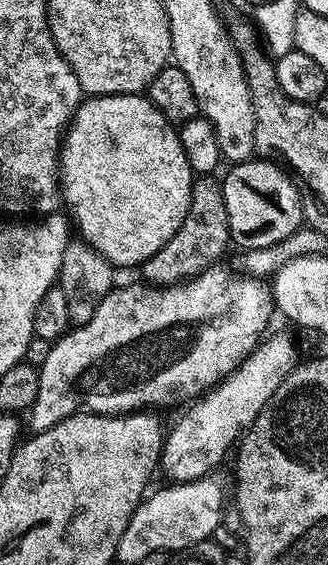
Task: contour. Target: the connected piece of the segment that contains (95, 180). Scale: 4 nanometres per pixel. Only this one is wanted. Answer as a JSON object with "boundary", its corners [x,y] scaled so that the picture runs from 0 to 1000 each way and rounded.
{"boundary":[[[372,166],[363,170],[302,170],[293,181],[274,182],[287,184],[268,186],[271,182],[265,182],[259,186],[259,191],[265,189],[262,205],[274,212],[287,212],[299,205],[299,219],[216,218],[195,241],[195,253],[183,271],[183,331],[195,349],[195,361],[198,366],[213,366],[216,377],[210,375],[210,381],[220,384],[235,405],[241,400],[250,407],[244,411],[247,419],[265,432],[280,434],[323,460],[363,476],[418,476],[451,457],[463,457],[463,450],[485,446],[512,428],[512,421],[524,421],[524,414],[537,414],[537,407],[549,407],[549,393],[561,393],[561,379],[573,379],[579,329],[585,324],[579,283],[567,278],[567,267],[555,262],[555,242],[537,232],[534,221],[509,212],[506,204],[442,168]]]}

